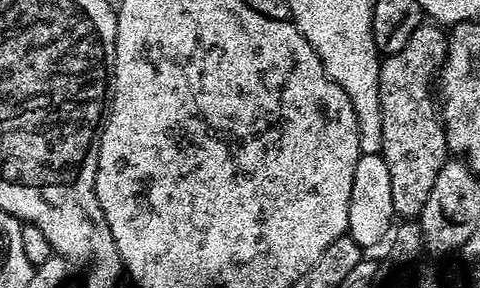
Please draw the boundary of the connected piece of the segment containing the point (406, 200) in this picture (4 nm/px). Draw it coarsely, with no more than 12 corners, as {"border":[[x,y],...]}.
{"border":[[421,23],[380,64],[396,217],[416,219],[449,160],[430,81],[447,32]]}

